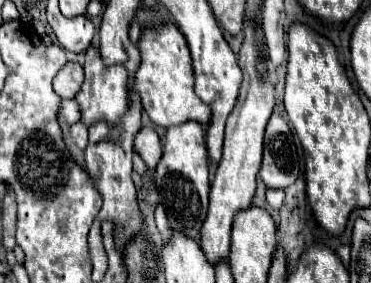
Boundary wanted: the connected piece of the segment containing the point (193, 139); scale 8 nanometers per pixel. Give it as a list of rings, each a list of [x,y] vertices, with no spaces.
[[[186,121],[166,129],[164,153],[158,167],[154,169],[154,183],[166,207],[170,227],[182,231],[192,239],[198,239],[202,223],[206,219],[208,193],[210,193],[208,159],[204,155],[204,129],[198,121]]]

